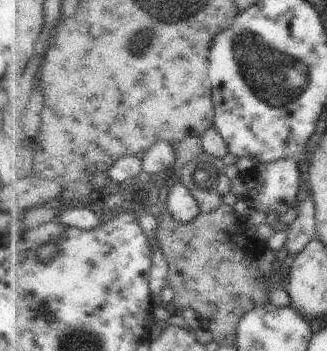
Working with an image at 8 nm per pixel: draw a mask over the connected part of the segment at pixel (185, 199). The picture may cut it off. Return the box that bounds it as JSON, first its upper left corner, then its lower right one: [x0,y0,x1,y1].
[167,179,203,223]

